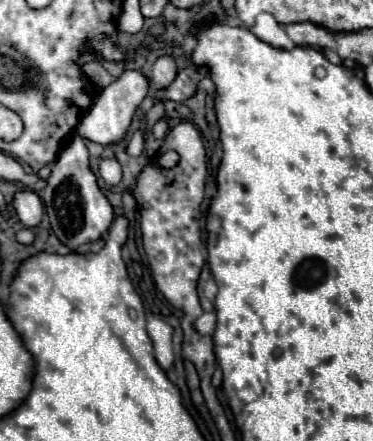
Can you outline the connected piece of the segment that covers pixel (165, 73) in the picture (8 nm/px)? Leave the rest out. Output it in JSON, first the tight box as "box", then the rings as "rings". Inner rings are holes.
{"box":[151,54,177,88],"rings":[[[169,54],[159,56],[153,64],[153,70],[151,70],[151,86],[165,88],[173,82],[175,76],[177,76],[177,66],[175,66],[173,56],[169,56]]]}

